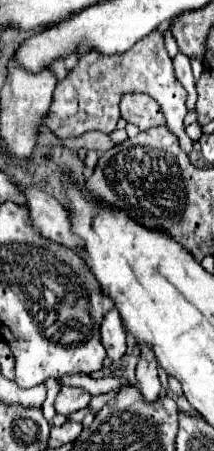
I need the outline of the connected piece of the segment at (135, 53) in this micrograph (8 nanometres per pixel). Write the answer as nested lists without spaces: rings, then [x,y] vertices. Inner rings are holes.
[[[151,32],[141,38],[129,52],[117,56],[101,56],[101,52],[83,52],[77,66],[69,72],[69,76],[57,82],[53,92],[53,102],[49,106],[49,116],[45,118],[45,128],[51,130],[57,138],[75,138],[89,130],[99,130],[111,134],[119,120],[119,100],[125,92],[143,92],[153,96],[167,120],[167,128],[179,138],[181,148],[189,154],[193,142],[183,130],[183,118],[187,114],[185,100],[187,92],[181,82],[175,78],[173,62],[165,48],[165,38],[159,32]]]

